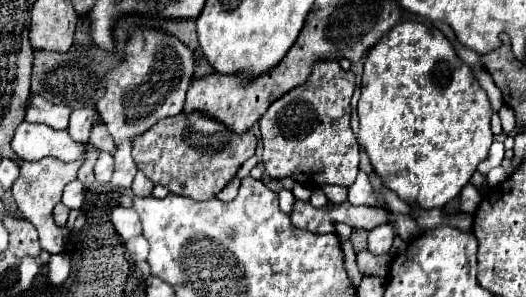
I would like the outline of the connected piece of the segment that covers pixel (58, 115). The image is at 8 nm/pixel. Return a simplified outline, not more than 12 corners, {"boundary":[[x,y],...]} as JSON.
{"boundary":[[31,96],[27,122],[55,130],[69,124],[71,110]]}

